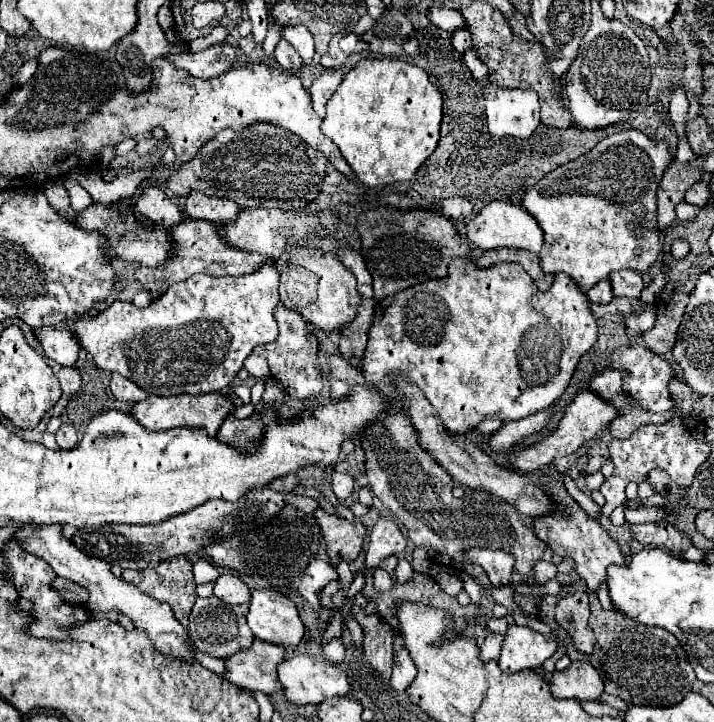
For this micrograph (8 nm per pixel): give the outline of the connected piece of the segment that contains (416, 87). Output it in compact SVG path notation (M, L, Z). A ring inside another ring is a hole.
M361 59L341 81L333 97L327 101L327 115L323 119L321 131L339 147L345 161L355 171L363 185L377 187L379 183L391 185L399 181L409 181L435 151L441 127L441 93L429 81L421 67L409 65L399 59Z

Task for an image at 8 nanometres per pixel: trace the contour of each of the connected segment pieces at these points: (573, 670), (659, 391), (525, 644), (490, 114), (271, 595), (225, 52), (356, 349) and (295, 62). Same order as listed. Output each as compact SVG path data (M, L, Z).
M573 661L565 671L555 671L551 679L555 697L577 697L581 701L599 701L603 695L603 679L587 661Z
M643 345L619 347L619 349L615 349L615 351L611 353L611 357L609 357L609 367L619 369L619 371L629 371L629 377L625 379L623 391L627 391L629 395L633 395L643 409L657 413L657 411L667 411L669 407L673 407L673 401L669 399L667 381L675 375L675 371L671 369L671 365L669 365L661 355L655 355L653 351L645 349Z
M511 623L505 633L499 667L507 673L517 673L521 669L539 669L543 661L555 653L555 649L557 643L551 637L541 635L531 627Z
M485 87L485 121L489 133L529 139L539 125L539 99L535 91Z
M257 589L251 593L247 625L255 639L295 647L303 639L303 623L295 603L275 589Z
M215 43L207 47L201 53L179 53L179 55L169 55L177 67L189 71L193 77L201 79L211 79L217 75L227 73L235 65L235 47L229 43Z
M361 299L361 311L357 313L353 323L347 323L341 329L341 343L339 343L339 351L343 357L355 357L357 361L353 361L353 365L357 369L365 351L365 343L367 343L367 329L373 323L373 299Z
M281 37L281 41L279 41L277 47L275 47L275 59L277 59L277 63L279 63L283 69L297 69L297 67L301 67L301 63L303 63L303 59L301 59L301 55L295 51L295 47L293 47L289 41L285 41L283 37Z

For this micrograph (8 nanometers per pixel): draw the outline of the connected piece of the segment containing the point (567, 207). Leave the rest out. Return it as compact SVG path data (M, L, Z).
M633 131L625 135L625 169L617 169L617 165L611 165L609 173L609 187L565 187L565 185L579 185L575 181L575 169L579 165L569 165L571 161L565 161L561 167L551 171L551 175L543 175L535 187L529 187L529 195L525 195L523 207L541 223L541 229L545 231L545 247L541 249L541 269L545 273L567 273L581 293L587 293L595 283L609 277L613 271L621 269L633 269L639 273L645 273L651 269L651 265L657 261L661 253L659 243L659 227L657 227L657 185L665 173L665 169L671 163L671 155L667 151L667 145L663 141L649 139L647 135L641 135L641 131Z

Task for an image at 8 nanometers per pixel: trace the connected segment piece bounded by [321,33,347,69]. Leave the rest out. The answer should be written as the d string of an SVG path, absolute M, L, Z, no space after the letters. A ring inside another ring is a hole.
M337 33L337 35L333 35L333 39L329 41L327 53L321 57L321 65L323 65L325 69L335 69L335 67L343 65L343 61L347 59L347 55L339 49L339 39L341 39L341 37L343 37L343 33Z

